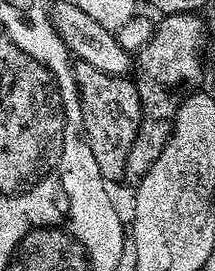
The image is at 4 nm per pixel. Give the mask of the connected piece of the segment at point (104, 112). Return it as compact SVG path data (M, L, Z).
M74 63L74 80L78 82L78 96L82 110L82 131L96 157L96 166L100 168L103 179L121 180L124 165L128 161L128 149L136 141L136 133L142 124L142 106L133 78L100 73L93 65Z

